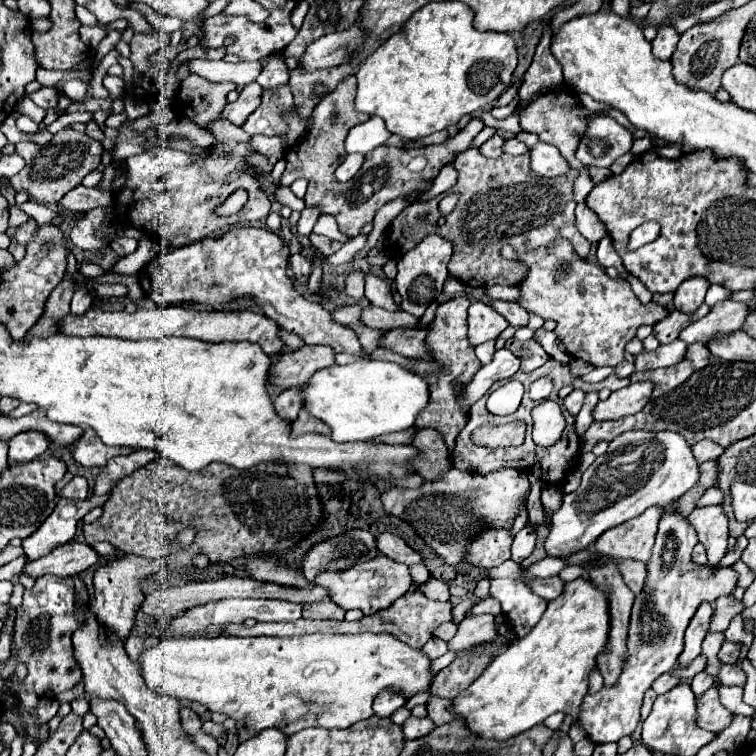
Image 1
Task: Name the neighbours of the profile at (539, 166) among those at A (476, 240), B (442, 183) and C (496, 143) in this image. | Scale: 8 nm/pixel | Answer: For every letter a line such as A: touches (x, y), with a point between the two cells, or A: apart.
A: touches (543, 175)
B: apart
C: apart

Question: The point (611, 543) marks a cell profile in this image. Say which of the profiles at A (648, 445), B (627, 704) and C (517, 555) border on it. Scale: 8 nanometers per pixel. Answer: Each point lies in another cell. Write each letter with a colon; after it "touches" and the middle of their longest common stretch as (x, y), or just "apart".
A: touches (624, 522)
B: touches (655, 535)
C: apart

